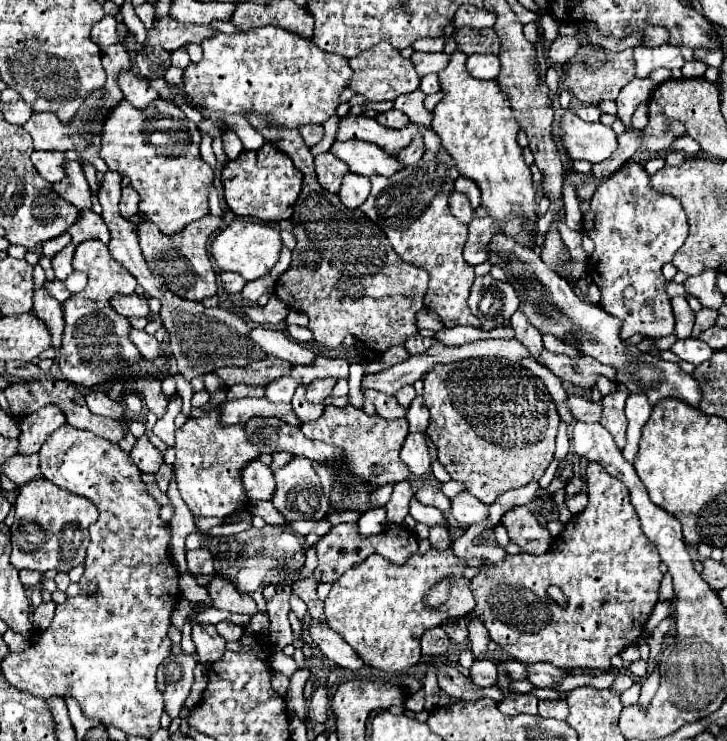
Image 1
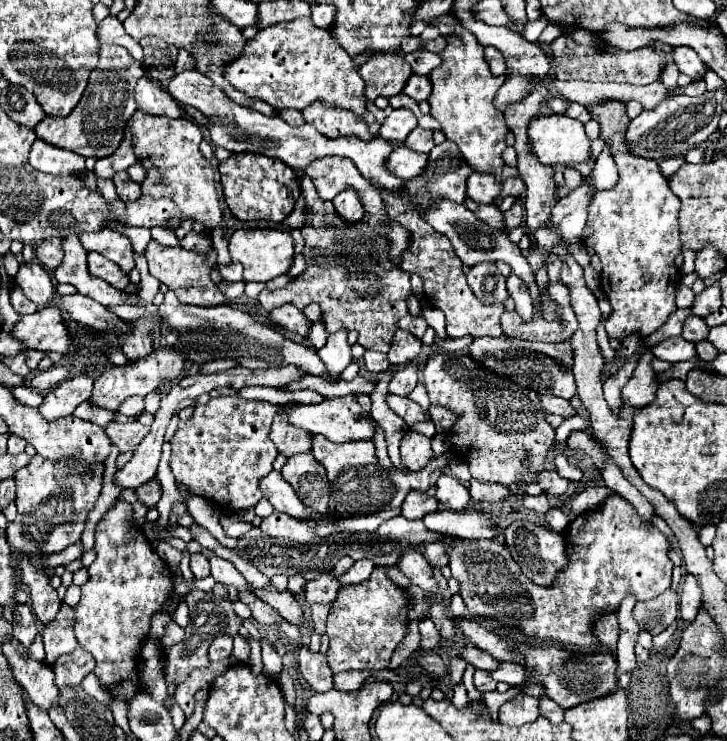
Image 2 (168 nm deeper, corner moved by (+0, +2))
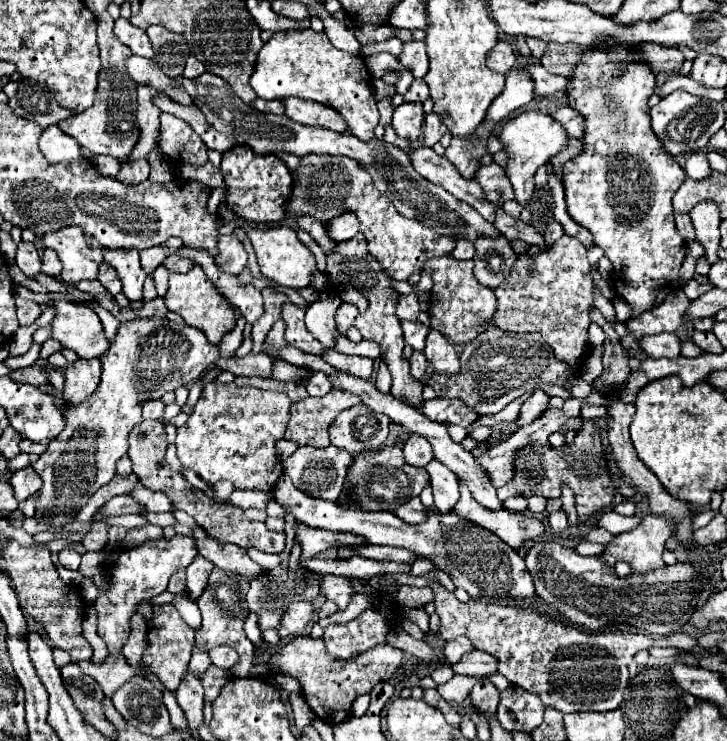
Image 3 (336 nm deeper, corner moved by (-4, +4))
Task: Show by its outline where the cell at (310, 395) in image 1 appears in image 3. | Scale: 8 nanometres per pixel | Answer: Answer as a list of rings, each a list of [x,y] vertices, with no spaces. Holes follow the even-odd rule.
[[[342,303],[340,309],[336,311],[338,331],[340,331],[340,333],[346,333],[346,331],[354,325],[356,315],[358,315],[358,307],[356,307],[356,305],[352,305],[352,303]]]

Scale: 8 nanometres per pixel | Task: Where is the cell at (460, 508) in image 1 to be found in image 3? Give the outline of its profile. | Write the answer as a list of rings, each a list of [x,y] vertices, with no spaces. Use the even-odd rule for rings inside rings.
[[[432,459],[430,465],[426,467],[432,483],[432,493],[434,493],[434,505],[440,513],[448,513],[454,509],[456,501],[460,499],[460,489],[458,489],[458,477],[440,461]]]

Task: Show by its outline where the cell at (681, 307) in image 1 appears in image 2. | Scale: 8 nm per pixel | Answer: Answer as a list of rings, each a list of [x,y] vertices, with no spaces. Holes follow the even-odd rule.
[[[688,315],[688,319],[684,321],[684,327],[682,327],[682,337],[692,343],[698,343],[698,341],[706,339],[706,335],[708,335],[708,325],[704,323],[704,319],[696,317],[696,315]]]

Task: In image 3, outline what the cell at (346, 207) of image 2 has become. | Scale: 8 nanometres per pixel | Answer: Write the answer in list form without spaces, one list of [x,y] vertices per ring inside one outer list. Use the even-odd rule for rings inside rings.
[[[342,213],[340,217],[332,219],[328,223],[328,235],[332,241],[336,243],[342,243],[342,241],[348,241],[352,239],[354,235],[358,233],[358,219],[354,217],[354,213]]]

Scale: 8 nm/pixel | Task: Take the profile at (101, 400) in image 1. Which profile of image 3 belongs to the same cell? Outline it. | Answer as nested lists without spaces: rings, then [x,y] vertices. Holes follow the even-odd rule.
[[[148,401],[148,403],[144,403],[144,407],[142,407],[142,417],[144,419],[154,419],[154,421],[158,421],[162,415],[164,415],[164,403],[162,401]]]

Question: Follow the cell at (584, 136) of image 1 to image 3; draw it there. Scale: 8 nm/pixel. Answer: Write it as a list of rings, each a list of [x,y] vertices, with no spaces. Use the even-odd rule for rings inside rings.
[[[524,111],[518,117],[506,121],[506,125],[502,127],[500,135],[498,135],[504,151],[508,153],[508,165],[506,165],[506,175],[514,185],[516,191],[516,201],[522,205],[528,205],[532,195],[534,195],[534,175],[536,169],[544,163],[548,163],[548,159],[552,155],[556,155],[562,147],[566,147],[568,137],[566,131],[562,129],[562,125],[558,121],[554,121],[550,115],[542,113],[542,111]]]

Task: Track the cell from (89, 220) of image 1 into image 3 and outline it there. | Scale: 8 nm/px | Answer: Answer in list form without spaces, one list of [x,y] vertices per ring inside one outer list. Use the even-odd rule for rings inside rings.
[[[104,249],[104,261],[108,261],[116,271],[122,281],[122,293],[130,301],[142,301],[142,285],[146,279],[146,273],[140,265],[138,251],[114,251],[114,249]]]

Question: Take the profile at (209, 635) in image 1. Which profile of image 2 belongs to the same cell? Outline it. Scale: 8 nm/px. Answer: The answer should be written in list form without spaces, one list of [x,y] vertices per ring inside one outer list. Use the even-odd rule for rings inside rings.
[[[220,635],[212,641],[210,649],[208,649],[208,655],[210,655],[210,661],[224,661],[228,659],[232,651],[232,637],[230,635]]]

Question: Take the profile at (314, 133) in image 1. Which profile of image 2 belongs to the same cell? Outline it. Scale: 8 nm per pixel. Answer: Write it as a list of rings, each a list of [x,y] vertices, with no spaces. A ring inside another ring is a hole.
[[[282,109],[280,111],[280,117],[286,121],[286,123],[292,123],[292,127],[300,127],[304,125],[304,115],[298,111],[298,109]]]

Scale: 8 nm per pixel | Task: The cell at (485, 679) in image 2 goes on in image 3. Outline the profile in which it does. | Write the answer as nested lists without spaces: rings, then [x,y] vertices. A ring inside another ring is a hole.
[[[480,679],[470,691],[470,703],[474,711],[484,715],[486,719],[498,713],[498,701],[500,701],[500,693],[488,679]]]

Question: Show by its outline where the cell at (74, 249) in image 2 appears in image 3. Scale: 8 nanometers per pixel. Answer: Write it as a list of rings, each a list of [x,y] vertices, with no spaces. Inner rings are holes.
[[[64,227],[42,235],[42,247],[54,249],[62,261],[64,283],[80,283],[84,279],[96,279],[98,265],[104,261],[100,249],[104,249],[94,237],[88,237],[80,227]]]

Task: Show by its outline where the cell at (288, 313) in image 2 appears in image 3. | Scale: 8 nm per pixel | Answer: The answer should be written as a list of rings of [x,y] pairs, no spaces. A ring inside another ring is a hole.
[[[324,291],[320,293],[320,299],[312,303],[306,311],[306,327],[324,347],[334,347],[334,341],[338,337],[334,313],[340,307],[340,303],[342,303],[340,293]]]

